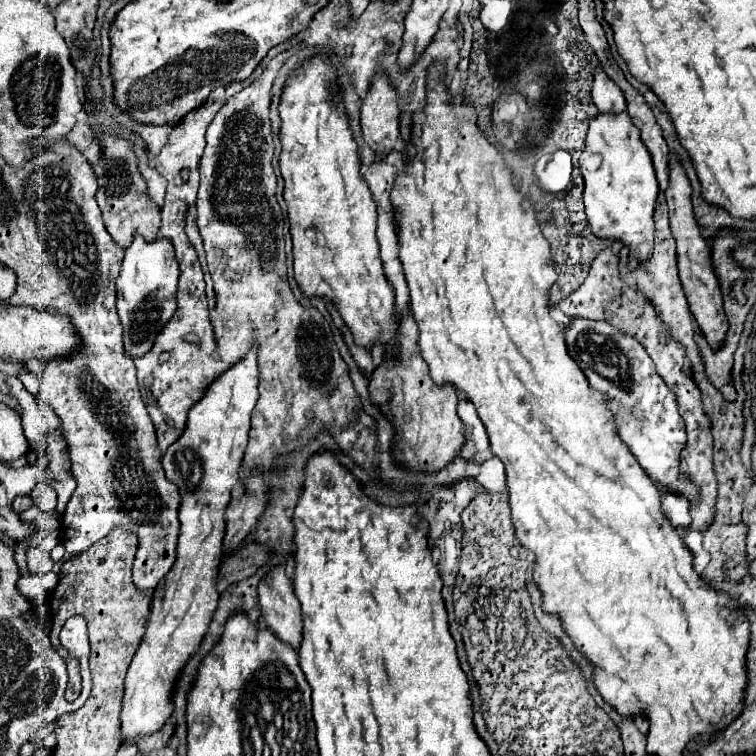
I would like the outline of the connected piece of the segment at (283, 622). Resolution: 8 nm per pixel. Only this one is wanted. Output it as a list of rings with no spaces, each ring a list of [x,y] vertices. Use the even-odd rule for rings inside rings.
[[[285,564],[273,568],[259,584],[259,606],[271,632],[297,650],[303,640],[303,616],[299,600],[285,574]]]

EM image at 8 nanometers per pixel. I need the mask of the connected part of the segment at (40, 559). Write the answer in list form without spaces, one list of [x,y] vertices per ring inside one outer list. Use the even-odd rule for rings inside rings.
[[[29,548],[26,553],[26,559],[27,564],[29,564],[29,574],[48,573],[54,566],[50,553],[39,548]]]

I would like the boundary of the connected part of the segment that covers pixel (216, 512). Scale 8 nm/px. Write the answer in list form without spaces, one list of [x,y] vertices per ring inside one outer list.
[[[249,352],[245,360],[229,368],[211,384],[203,400],[191,408],[183,436],[163,454],[161,462],[165,476],[179,488],[181,494],[181,532],[177,560],[153,594],[149,624],[125,678],[121,728],[125,742],[129,744],[135,744],[137,736],[157,732],[171,716],[171,698],[177,678],[197,652],[217,608],[219,594],[215,590],[215,582],[223,556],[223,516],[231,502],[233,486],[239,482],[239,466],[251,426],[249,418],[259,398],[257,382],[259,370],[255,364],[255,352]]]

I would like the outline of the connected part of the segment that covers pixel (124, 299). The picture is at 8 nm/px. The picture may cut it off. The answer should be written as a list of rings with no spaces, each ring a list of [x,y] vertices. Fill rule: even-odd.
[[[141,234],[127,246],[121,262],[121,272],[115,280],[117,312],[123,324],[123,342],[127,356],[139,358],[147,354],[155,342],[155,336],[171,320],[177,310],[177,280],[179,264],[171,240],[157,238],[147,242]]]

